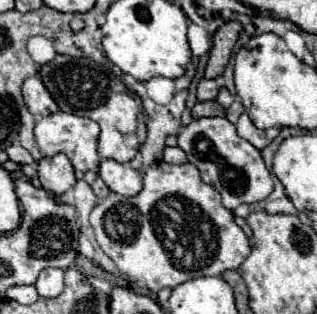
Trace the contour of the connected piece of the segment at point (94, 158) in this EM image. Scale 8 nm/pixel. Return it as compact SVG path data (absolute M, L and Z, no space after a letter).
M58 111L54 115L46 115L42 121L36 123L36 129L34 129L36 145L42 155L64 153L72 161L74 169L80 169L80 171L96 171L98 169L98 165L100 165L100 157L96 151L98 135L100 135L100 127L96 121L92 121L88 117L62 113L62 111Z

